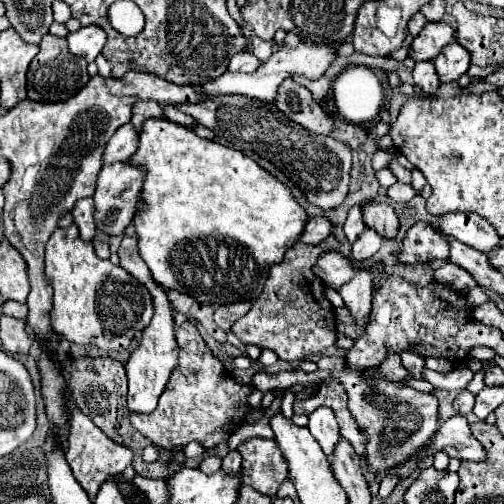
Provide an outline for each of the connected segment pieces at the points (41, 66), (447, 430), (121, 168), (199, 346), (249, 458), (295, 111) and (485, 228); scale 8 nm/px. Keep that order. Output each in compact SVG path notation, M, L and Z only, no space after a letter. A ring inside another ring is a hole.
M46 34L40 42L40 52L32 60L28 68L28 100L34 102L64 102L78 94L82 86L90 80L86 72L86 62L74 54L70 54L66 38Z
M452 416L446 422L442 422L438 432L434 434L430 446L426 446L426 448L430 448L432 452L444 450L450 458L472 460L472 462L486 460L486 450L470 434L470 426L468 426L466 418L462 418L462 416Z
M128 160L124 162L112 162L104 164L104 168L98 174L98 188L94 192L96 200L96 226L100 232L106 234L124 234L126 226L130 224L136 204L138 204L138 194L142 192L142 166L130 166Z
M192 322L176 328L176 342L180 346L178 366L174 368L156 410L150 416L132 414L130 422L138 432L150 438L154 446L172 450L196 440L210 450L216 444L228 440L228 434L220 430L224 424L232 420L242 420L250 412L246 396L252 392L252 386L248 388L236 384L236 380L224 370L222 362L202 340L198 328Z
M248 438L238 446L238 452L242 454L242 484L246 482L248 486L256 488L258 492L274 498L276 490L284 484L288 478L288 464L274 440L268 438Z
M286 78L278 88L276 106L292 120L314 134L330 134L332 118L314 102L308 88Z
M462 212L446 214L438 220L438 230L486 254L490 254L490 250L494 250L494 246L498 246L500 240L494 226L488 220L480 218L478 214L462 214Z

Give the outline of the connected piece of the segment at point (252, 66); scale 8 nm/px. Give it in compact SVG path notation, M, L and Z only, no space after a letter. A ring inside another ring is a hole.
M244 50L244 52L238 52L238 54L234 54L232 58L230 58L230 64L228 64L228 70L230 72L254 72L256 68L260 66L260 60L252 54L252 52L248 52L248 50Z

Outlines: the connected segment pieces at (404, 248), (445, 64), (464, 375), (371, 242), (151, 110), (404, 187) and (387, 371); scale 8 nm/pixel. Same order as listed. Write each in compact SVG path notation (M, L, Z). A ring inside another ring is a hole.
M416 222L412 228L408 228L398 254L398 260L402 264L446 258L448 258L448 242L430 224Z
M452 42L442 48L442 52L434 60L434 66L442 82L452 82L466 74L470 66L470 54L458 42Z
M461 366L447 373L439 373L424 368L423 378L430 382L436 389L448 391L463 390L472 380L473 372L466 366Z
M364 228L364 232L356 238L356 242L352 244L352 262L362 262L368 260L372 254L376 254L382 246L382 236L372 230L372 228Z
M154 100L136 102L130 122L134 124L136 130L142 130L142 122L146 122L146 118L162 118L162 106Z
M396 182L394 186L388 188L388 198L396 200L396 202L408 202L410 198L414 198L416 192L410 184L402 184L402 182Z
M388 352L388 358L386 358L384 364L380 366L380 376L382 376L384 380L392 380L392 382L398 383L400 380L408 379L410 374L408 374L406 368L402 366L400 356L394 354L394 352Z

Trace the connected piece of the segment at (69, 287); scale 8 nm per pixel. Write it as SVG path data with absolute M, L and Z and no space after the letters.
M78 226L56 228L46 244L46 278L54 288L54 310L50 314L52 328L56 334L66 336L76 344L94 344L102 350L124 350L130 340L142 332L152 318L152 298L150 292L134 280L124 268L110 264L110 260L100 260L94 254L92 242L84 242L78 234Z

